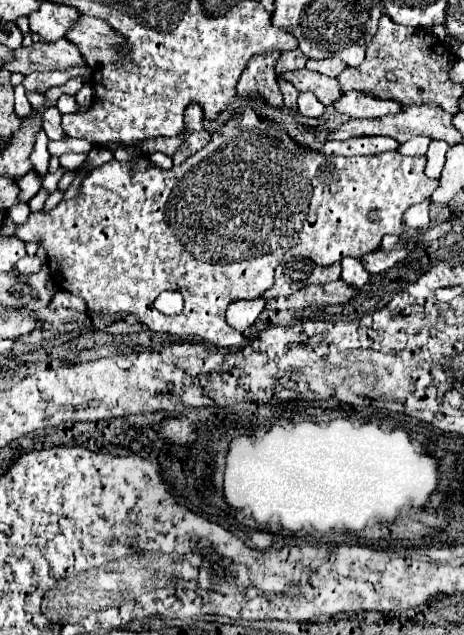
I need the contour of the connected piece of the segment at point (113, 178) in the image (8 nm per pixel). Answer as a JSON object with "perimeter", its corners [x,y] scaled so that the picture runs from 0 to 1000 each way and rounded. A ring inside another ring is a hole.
{"perimeter":[[[517,170],[513,183],[504,183],[504,189],[496,189],[483,202],[474,202],[470,208],[457,211],[457,224],[470,220],[474,230],[448,227],[457,233],[435,233],[431,239],[422,239],[418,246],[409,246],[397,258],[375,261],[371,268],[345,268],[336,261],[323,258],[319,249],[302,249],[284,258],[267,258],[254,252],[237,252],[233,258],[203,265],[177,287],[177,299],[172,309],[147,318],[129,318],[112,334],[95,337],[95,334],[65,334],[60,346],[39,356],[34,372],[47,381],[91,381],[103,400],[103,419],[112,428],[116,444],[155,460],[159,466],[172,466],[185,472],[190,485],[198,491],[228,491],[228,494],[250,494],[250,491],[280,491],[293,494],[302,501],[306,510],[315,510],[328,523],[358,523],[358,526],[405,526],[405,529],[431,529],[435,535],[474,545],[474,548],[491,548],[491,545],[517,545],[522,539],[522,526],[504,517],[496,517],[496,510],[487,507],[487,485],[491,479],[500,479],[504,472],[539,472],[539,469],[556,469],[560,460],[578,457],[591,447],[591,422],[612,409],[629,409],[629,406],[668,406],[690,419],[707,419],[720,413],[733,413],[746,403],[759,406],[780,406],[793,397],[806,397],[819,391],[819,378],[832,369],[871,369],[875,356],[871,356],[871,334],[892,324],[905,321],[914,315],[922,315],[931,309],[931,302],[948,293],[948,283],[940,280],[922,280],[914,274],[918,265],[918,246],[866,246],[862,239],[823,239],[810,246],[759,246],[759,249],[741,249],[741,246],[698,246],[698,243],[681,243],[672,236],[659,236],[655,230],[647,230],[642,224],[634,224],[608,202],[608,195],[595,195],[586,189],[569,189],[560,186],[543,170]],[[797,331],[819,331],[819,343],[806,350],[793,343]],[[353,457],[384,457],[388,463],[397,463],[397,488],[384,498],[358,498],[341,488],[332,488],[332,472],[345,460]]]}

